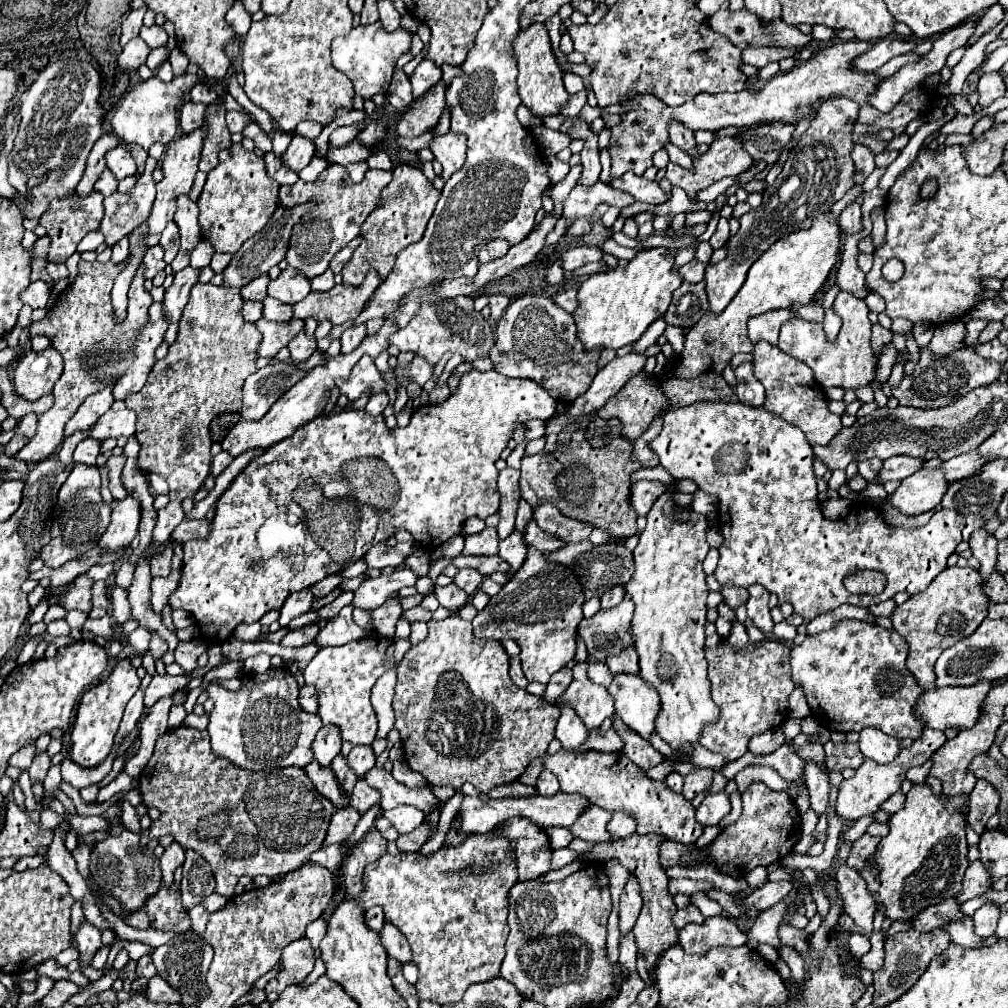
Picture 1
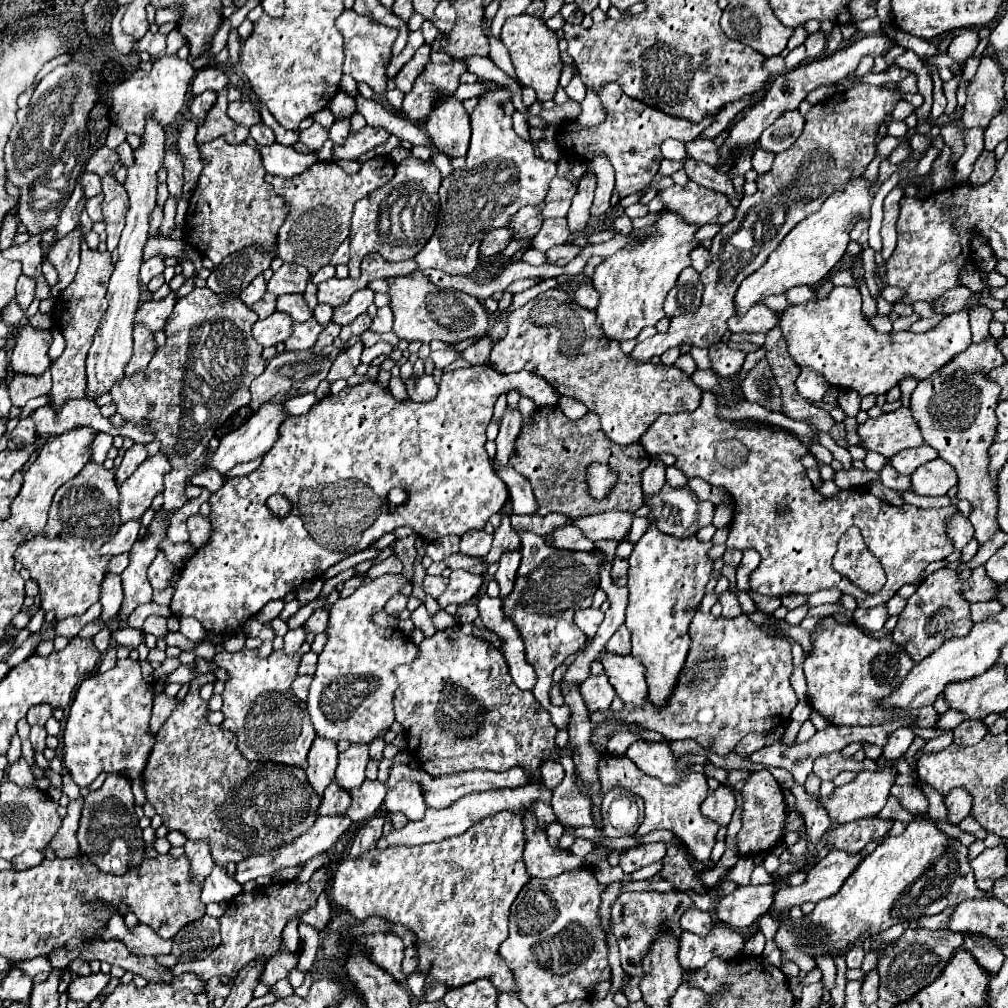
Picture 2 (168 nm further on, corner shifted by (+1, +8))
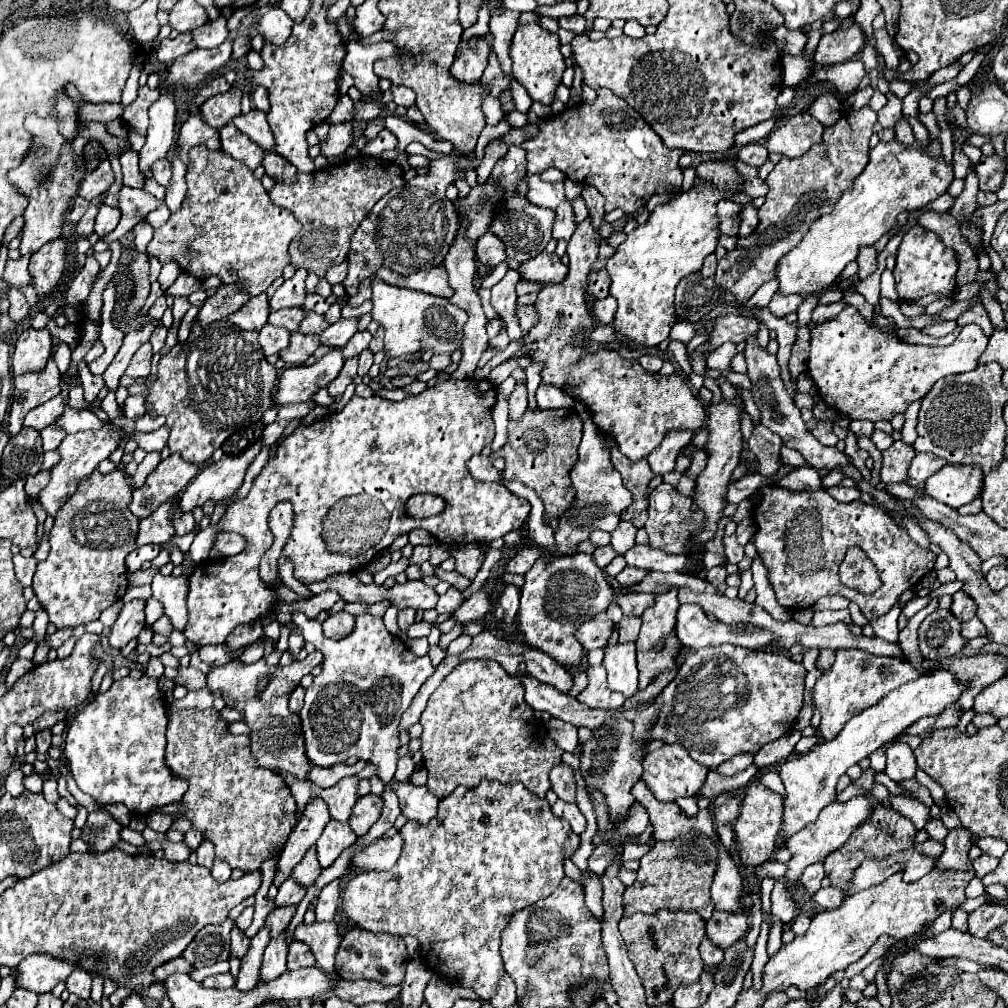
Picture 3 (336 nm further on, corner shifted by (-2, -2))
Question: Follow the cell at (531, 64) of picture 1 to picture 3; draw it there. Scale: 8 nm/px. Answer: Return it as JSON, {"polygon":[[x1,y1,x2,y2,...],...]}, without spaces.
{"polygon":[[538,23,518,25,514,39,512,39,512,47,510,47,510,57,514,63,512,65,514,79,528,89,528,93,534,101,540,101,544,105,552,105,556,87,562,83,562,73,566,69,564,57,560,53,558,35,542,29]]}

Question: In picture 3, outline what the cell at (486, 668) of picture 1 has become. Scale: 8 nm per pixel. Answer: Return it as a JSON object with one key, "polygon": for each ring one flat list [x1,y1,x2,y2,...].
{"polygon":[[472,659,472,661,460,663,460,665,442,681,442,685,432,693,432,697,428,699,428,705,426,705,426,709,424,709,422,717,420,717,420,725,424,727,424,733,422,733,422,737,420,737,420,739,422,739,422,749,420,749,420,751,422,751,424,767,426,767,426,771,428,771,428,789,430,789,434,795,438,795,440,799,446,797,446,795,450,795,458,785,476,787,484,777,486,777,486,779,500,781,500,783,522,783,528,791,544,797,546,791,550,789,548,773,550,773,550,769,552,769,556,763,560,763,560,757,562,757,562,753,564,753,564,751,546,735,544,727,542,727,540,723,536,723,532,709,530,709,530,707,526,705,526,701,524,701,524,685,520,683,520,679,508,675,508,673,500,667,500,663,490,661,490,659,476,659,476,661]]}

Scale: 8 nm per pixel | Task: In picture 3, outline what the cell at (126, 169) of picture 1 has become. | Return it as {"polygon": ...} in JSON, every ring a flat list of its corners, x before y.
{"polygon":[[106,159,96,167,96,171,92,171,84,177,84,181,80,183,80,189,78,189,78,197,92,201,92,199,100,197,102,193,106,193,112,183,114,183,114,171,110,167,110,161]]}

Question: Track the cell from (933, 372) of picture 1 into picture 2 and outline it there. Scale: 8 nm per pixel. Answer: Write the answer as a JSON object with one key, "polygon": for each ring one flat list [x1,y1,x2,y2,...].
{"polygon":[[987,337,983,343,979,343,979,345,973,343,963,353,957,353,957,357,953,357,953,361,943,365,937,373,953,373,957,369,963,369,967,373,987,375,991,369,995,369,1003,363,1005,363,1005,357,995,347,995,339]]}

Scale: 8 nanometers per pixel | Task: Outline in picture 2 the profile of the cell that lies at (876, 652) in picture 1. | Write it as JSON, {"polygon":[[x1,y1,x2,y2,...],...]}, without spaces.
{"polygon":[[823,617,811,631,811,645,813,645,811,655,803,663,803,671,805,671,805,679,809,687,807,699,809,699,809,705,817,713,821,713,829,723,845,726,877,726,893,721,893,717,917,717,911,729,935,725,937,711,933,705,919,707,919,709,883,709,881,707,881,701,889,697,897,689,897,685,901,685,901,681,907,677,907,673,913,667,911,657,905,651,901,651,901,647,891,637,877,639,865,633,855,623,839,623,835,617]]}

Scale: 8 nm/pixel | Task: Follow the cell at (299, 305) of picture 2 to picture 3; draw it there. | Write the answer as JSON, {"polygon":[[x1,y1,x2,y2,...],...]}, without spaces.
{"polygon":[[306,311,306,317,300,323,300,331,302,333,316,333,316,335,320,335,328,325,330,323,324,319,324,315,318,315,314,311]]}

